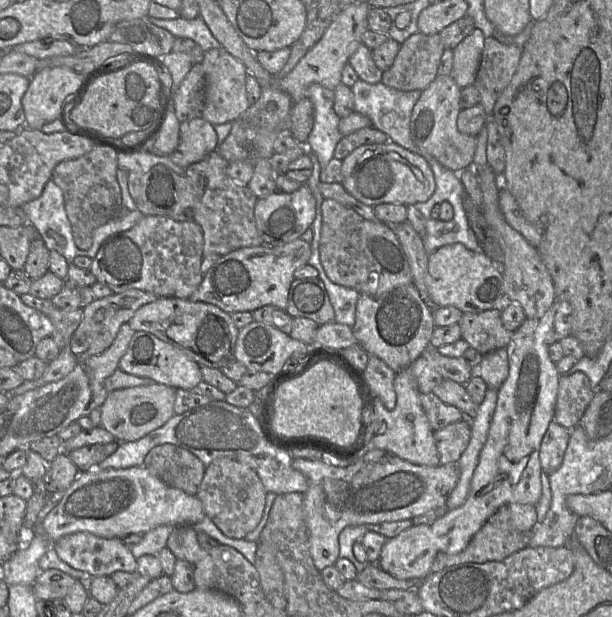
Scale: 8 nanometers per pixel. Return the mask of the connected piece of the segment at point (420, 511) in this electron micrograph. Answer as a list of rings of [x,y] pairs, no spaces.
[[[385,450],[365,451],[347,466],[320,460],[292,459],[294,469],[305,475],[308,488],[303,494],[309,549],[315,567],[321,571],[339,558],[340,532],[347,526],[412,520],[445,505],[459,480],[458,464],[434,467],[412,464]]]

